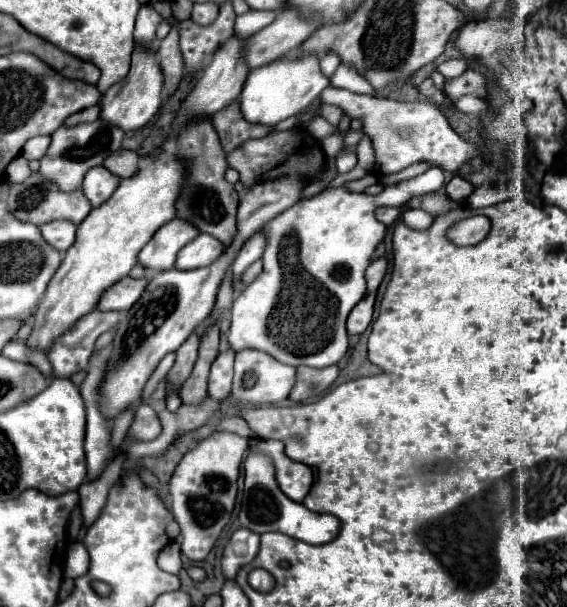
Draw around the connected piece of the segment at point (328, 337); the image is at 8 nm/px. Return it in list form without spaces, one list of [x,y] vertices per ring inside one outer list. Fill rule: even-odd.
[[[430,168],[416,178],[386,186],[378,196],[354,194],[340,186],[334,190],[324,190],[306,202],[296,202],[292,208],[272,218],[264,226],[268,236],[268,246],[262,256],[264,272],[236,296],[232,306],[232,326],[228,332],[230,346],[234,350],[256,348],[290,366],[304,364],[312,368],[326,368],[338,364],[338,360],[348,352],[348,334],[344,328],[346,318],[358,300],[362,300],[366,294],[364,272],[376,246],[386,234],[386,226],[376,220],[374,210],[378,206],[402,206],[414,196],[436,192],[442,182],[442,170]]]

